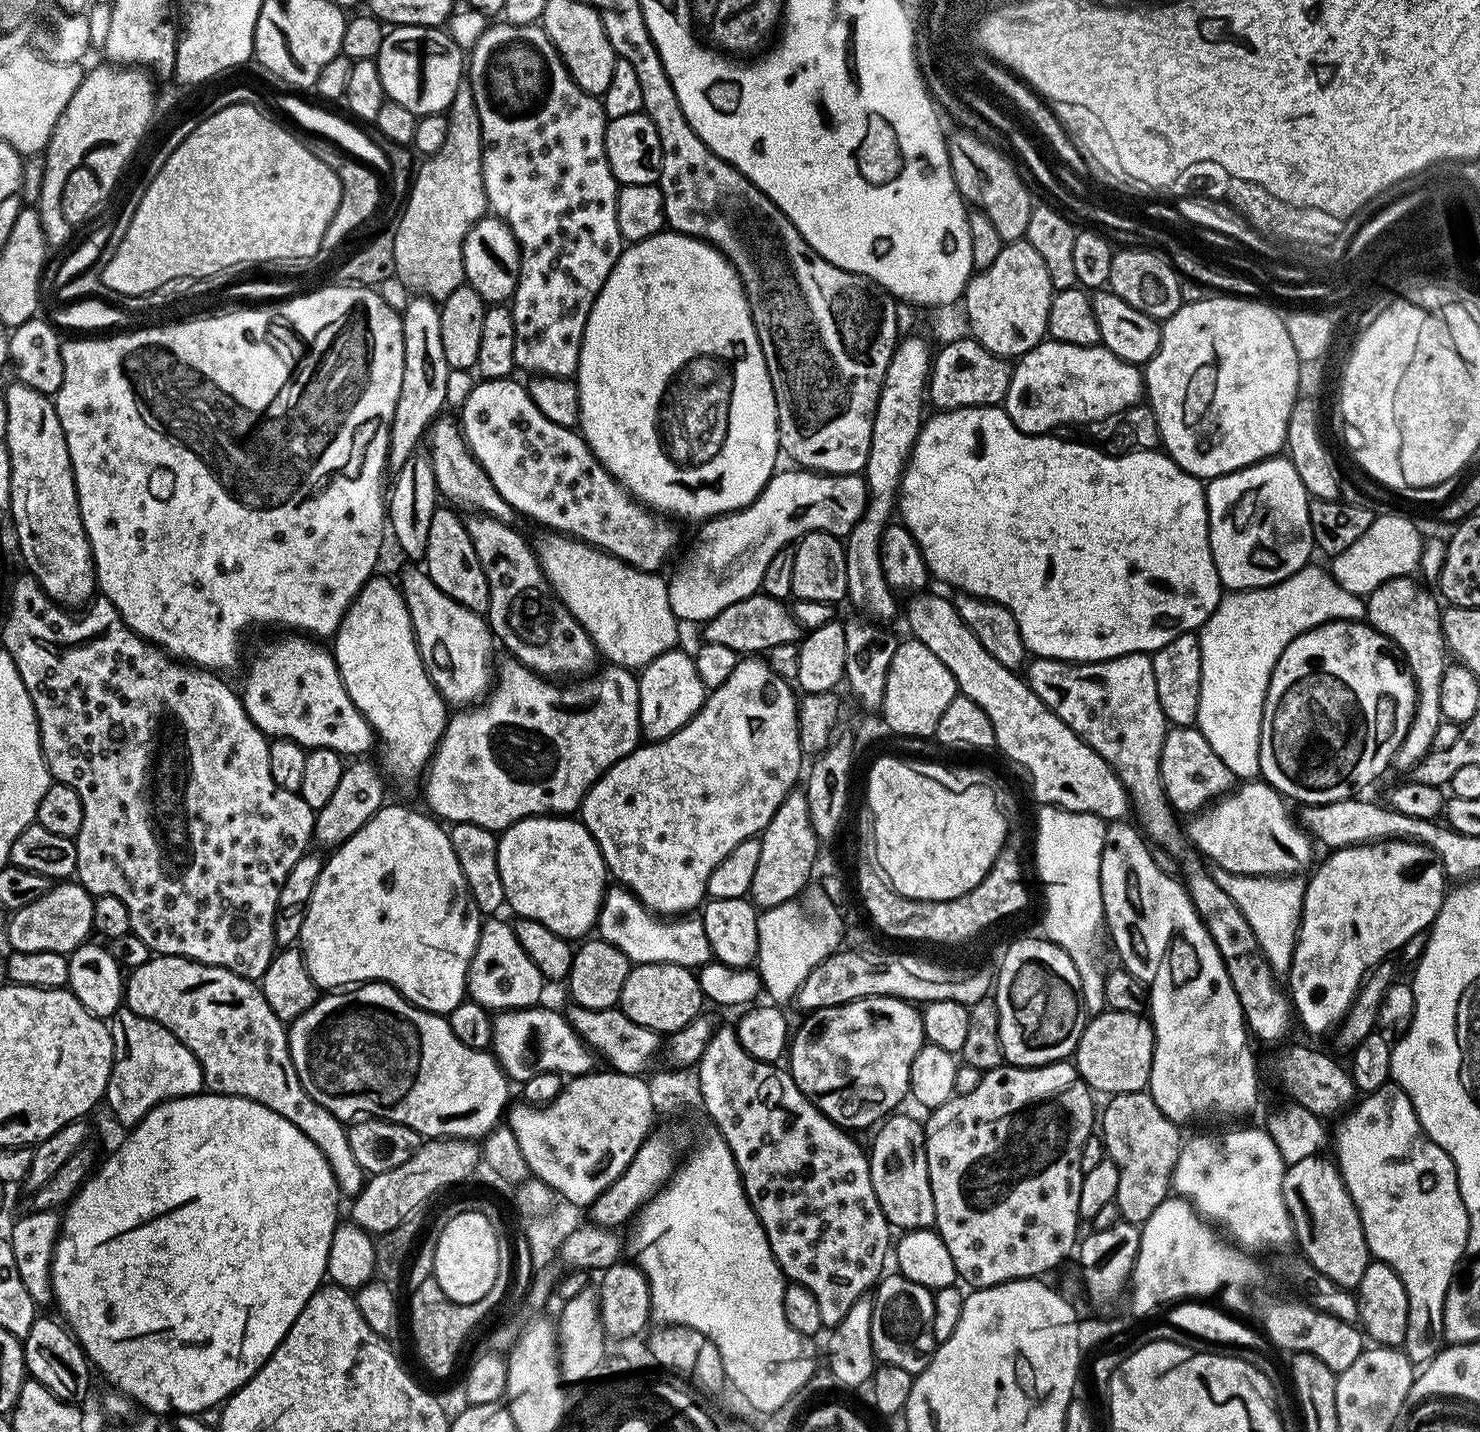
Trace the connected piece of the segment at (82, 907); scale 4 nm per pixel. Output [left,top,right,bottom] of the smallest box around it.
[8,882,94,954]

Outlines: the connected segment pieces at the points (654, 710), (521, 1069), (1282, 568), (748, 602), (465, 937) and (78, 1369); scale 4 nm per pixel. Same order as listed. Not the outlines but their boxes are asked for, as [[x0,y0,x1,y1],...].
[[639,650,706,742],[491,1007,597,1082],[1206,455,1311,589],[703,594,802,654],[298,803,482,1014],[22,1314,90,1406]]

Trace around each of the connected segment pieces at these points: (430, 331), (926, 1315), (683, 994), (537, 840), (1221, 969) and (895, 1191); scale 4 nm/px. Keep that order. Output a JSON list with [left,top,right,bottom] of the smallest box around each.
[[388,294,449,470],[872,1274,937,1374],[618,962,705,1034],[496,814,606,942],[1100,819,1258,1126],[868,1114,936,1232]]

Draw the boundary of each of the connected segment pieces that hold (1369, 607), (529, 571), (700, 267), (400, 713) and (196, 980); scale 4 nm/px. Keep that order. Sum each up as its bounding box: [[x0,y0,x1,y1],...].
[[1366,576,1450,678],[466,514,597,678],[574,230,781,522],[334,574,450,780],[124,955,366,1198]]

